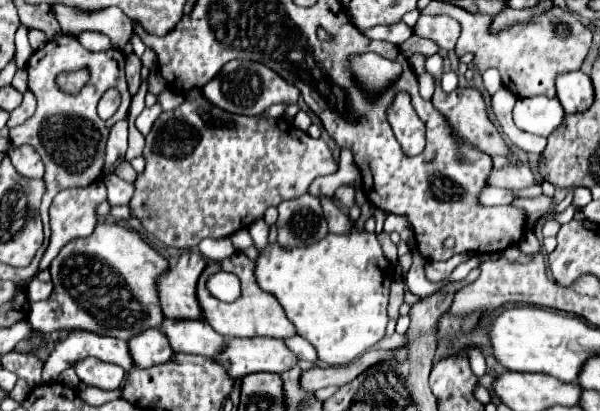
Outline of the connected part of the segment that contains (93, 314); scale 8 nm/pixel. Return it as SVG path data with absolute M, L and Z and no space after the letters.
M97 222L93 234L71 240L51 262L49 272L53 276L53 292L47 300L29 304L29 322L35 330L41 332L77 328L129 340L133 334L139 334L141 330L157 328L163 320L161 306L157 302L157 290L153 290L153 282L157 280L157 274L161 274L161 270L167 270L167 260L161 254L157 254L149 244L145 244L137 232L127 230L119 224Z

